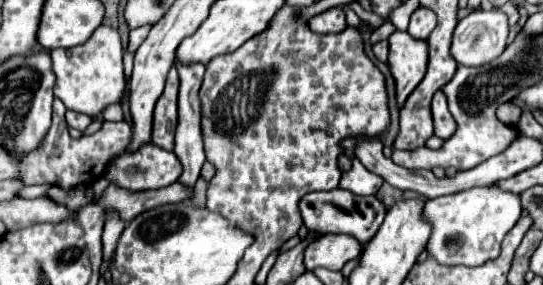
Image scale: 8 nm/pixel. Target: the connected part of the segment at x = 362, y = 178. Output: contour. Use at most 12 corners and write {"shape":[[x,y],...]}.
{"shape":[[357,158],[343,172],[339,186],[367,196],[383,178],[369,172]]}

